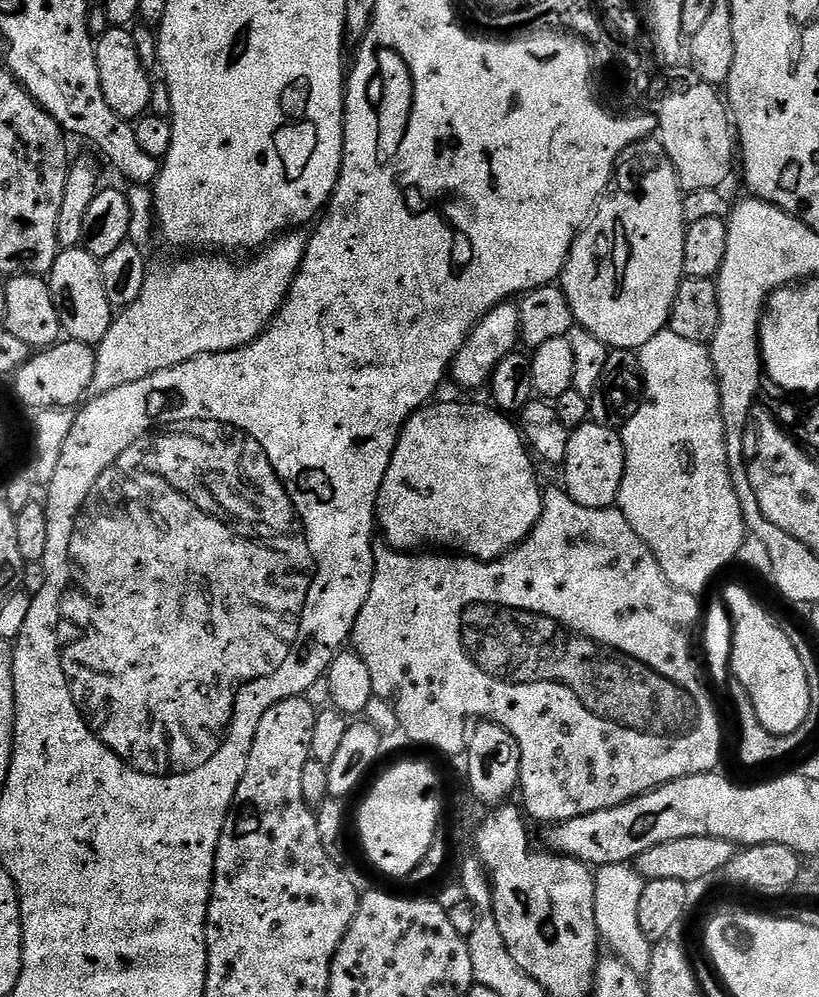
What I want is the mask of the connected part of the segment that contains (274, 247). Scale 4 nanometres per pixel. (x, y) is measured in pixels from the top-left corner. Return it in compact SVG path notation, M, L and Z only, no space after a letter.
M292 230L277 235L253 255L257 255L253 260L245 264L235 264L232 261L235 259L224 254L200 254L197 260L176 260L165 268L156 268L153 272L151 269L144 277L138 298L113 319L104 337L95 345L94 374L90 378L87 395L101 396L123 384L138 382L158 370L178 366L190 358L229 352L256 339L272 323L300 268L306 243L305 237L300 237L300 234Z

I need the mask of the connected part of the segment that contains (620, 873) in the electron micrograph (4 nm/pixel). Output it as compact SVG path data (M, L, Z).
M631 863L601 864L594 872L594 918L599 939L609 944L611 951L624 962L631 956L647 953L650 942L638 926L638 898L642 894L646 881Z

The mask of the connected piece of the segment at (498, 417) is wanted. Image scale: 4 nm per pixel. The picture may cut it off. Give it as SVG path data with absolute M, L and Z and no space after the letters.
M440 404L437 408L425 406L409 416L400 435L396 438L396 445L392 450L390 466L382 478L380 488L374 497L374 520L380 524L380 532L384 535L383 543L398 552L412 552L413 550L447 550L452 554L459 554L474 560L497 560L506 552L511 552L520 541L528 536L528 531L534 527L540 516L540 501L542 488L536 485L536 472L532 469L533 457L530 455L524 437L520 435L517 425L512 424L507 415L483 408L480 404Z

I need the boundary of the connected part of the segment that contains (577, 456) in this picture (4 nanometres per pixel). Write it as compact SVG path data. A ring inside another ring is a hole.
M585 422L571 429L564 455L562 487L578 506L610 508L615 505L624 468L624 447L613 429Z

